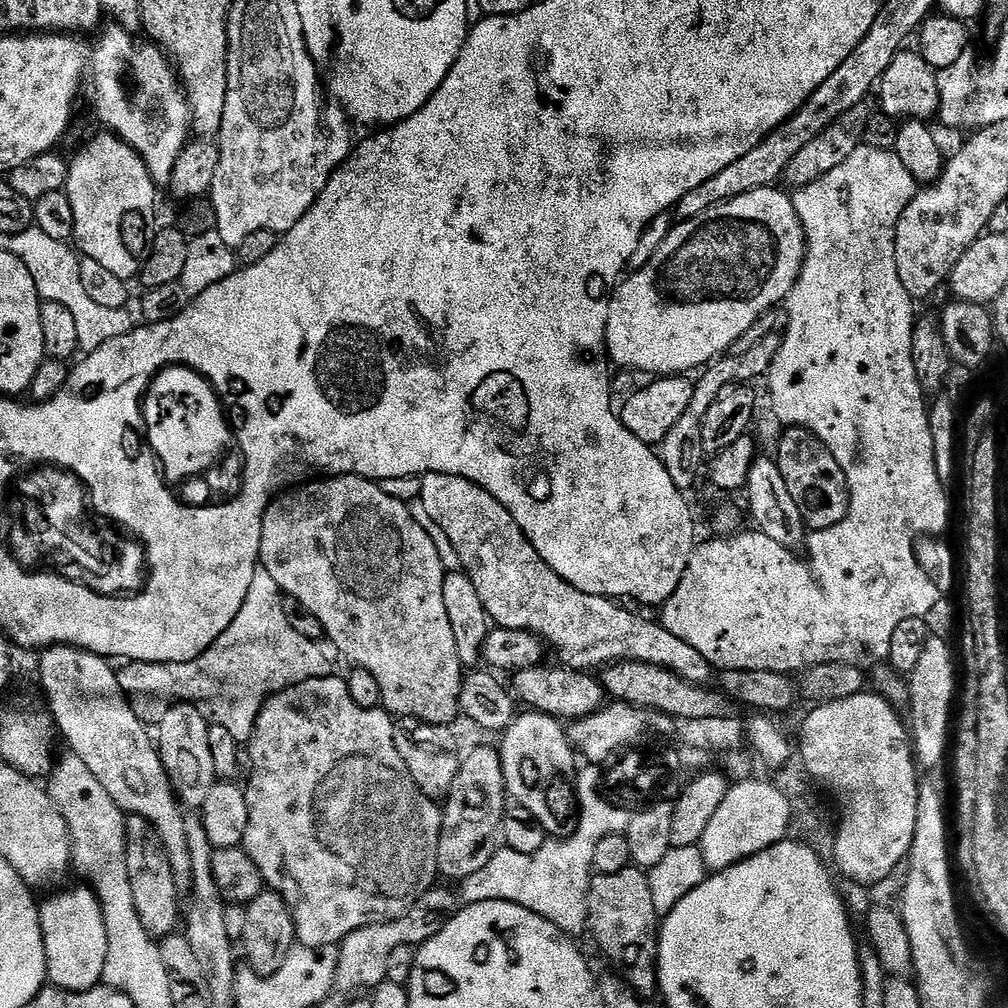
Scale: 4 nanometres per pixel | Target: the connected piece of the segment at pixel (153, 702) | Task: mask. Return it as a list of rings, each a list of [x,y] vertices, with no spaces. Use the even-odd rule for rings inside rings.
[[[257,567],[238,618],[197,659],[182,663],[136,661],[136,672],[148,672],[148,708],[133,708],[139,720],[156,726],[174,705],[193,704],[209,725],[225,727],[236,741],[251,740],[258,714],[271,696],[329,671],[323,650],[288,621],[284,603],[286,597],[278,582],[265,568]]]

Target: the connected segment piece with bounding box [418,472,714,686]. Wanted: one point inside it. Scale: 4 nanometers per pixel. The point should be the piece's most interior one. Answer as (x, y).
(519, 590)

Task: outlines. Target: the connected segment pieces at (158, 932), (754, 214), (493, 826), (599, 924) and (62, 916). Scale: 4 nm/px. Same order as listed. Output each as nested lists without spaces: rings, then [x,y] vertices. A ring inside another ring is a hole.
[[[128,816],[126,819],[126,858],[128,859],[128,873],[130,874],[130,890],[134,890],[134,910],[138,910],[138,918],[142,920],[142,926],[148,931],[152,938],[165,938],[173,935],[177,931],[178,925],[182,920],[182,904],[180,908],[181,891],[176,887],[174,876],[170,870],[170,858],[166,854],[166,850],[162,846],[162,838],[158,838],[156,828],[150,822],[146,822],[146,818],[141,816]]]
[[[769,186],[766,188],[759,188],[758,190],[750,190],[750,194],[742,194],[738,198],[730,198],[726,202],[722,202],[718,206],[714,206],[710,210],[706,210],[702,214],[698,214],[694,218],[690,218],[689,220],[680,220],[679,223],[677,223],[677,228],[674,229],[673,232],[670,233],[669,236],[657,246],[656,253],[654,253],[653,256],[650,257],[649,260],[646,261],[645,264],[633,274],[633,276],[631,276],[631,274],[625,275],[623,279],[617,283],[614,291],[611,293],[610,299],[608,300],[608,321],[606,322],[606,330],[604,331],[604,343],[606,345],[606,351],[613,365],[621,364],[621,369],[631,370],[636,374],[638,374],[638,372],[649,372],[649,377],[652,378],[663,378],[665,376],[674,376],[677,374],[688,374],[691,373],[691,368],[696,368],[695,370],[703,369],[705,366],[711,364],[713,360],[725,355],[725,353],[727,353],[729,349],[733,347],[731,344],[734,343],[735,340],[742,339],[743,336],[746,335],[747,332],[750,331],[751,328],[754,327],[755,324],[758,323],[759,320],[762,319],[763,316],[775,306],[775,304],[783,305],[785,301],[787,301],[788,295],[792,292],[792,287],[794,287],[796,284],[796,280],[800,276],[800,270],[804,265],[804,254],[808,250],[808,242],[804,239],[804,224],[802,221],[800,221],[799,214],[797,214],[794,210],[792,196],[789,195],[787,191],[784,191],[785,193],[779,192],[778,189],[779,187]]]
[[[492,745],[467,751],[442,810],[443,830],[439,834],[437,864],[443,877],[461,882],[489,864],[500,842],[500,829],[507,808],[508,795],[499,749]]]
[[[627,866],[621,872],[593,875],[588,887],[588,928],[600,952],[613,964],[621,980],[637,994],[655,993],[656,955],[662,918],[655,913],[648,877],[641,869]]]
[[[87,886],[68,888],[39,905],[43,946],[46,950],[49,981],[68,991],[97,987],[103,977],[107,937],[102,906]]]

